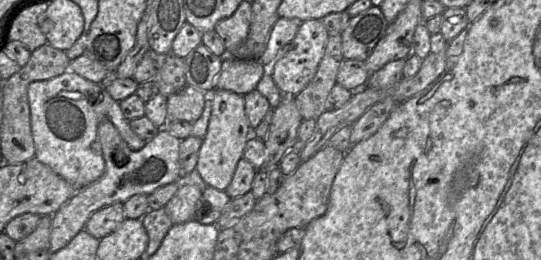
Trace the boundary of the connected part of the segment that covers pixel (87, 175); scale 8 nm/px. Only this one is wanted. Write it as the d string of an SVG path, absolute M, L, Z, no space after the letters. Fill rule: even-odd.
M67 70L55 78L30 83L27 94L36 159L76 189L95 182L105 172L97 136L97 126L103 118L110 119L132 151L142 149L146 143L132 131L119 102L110 96L104 84L93 83Z

